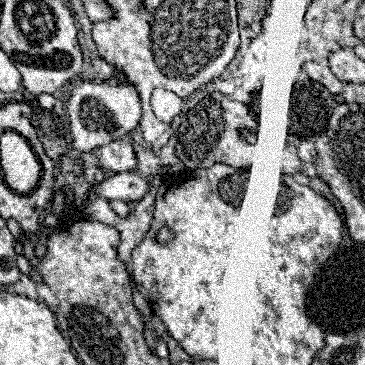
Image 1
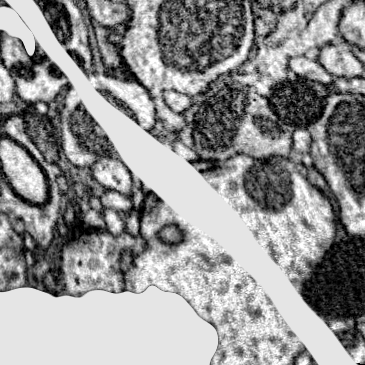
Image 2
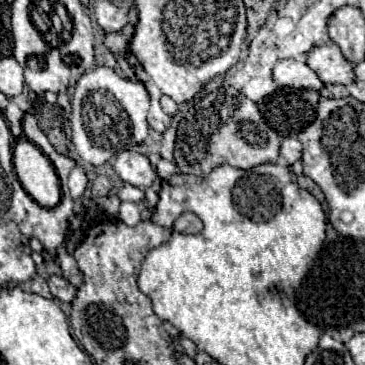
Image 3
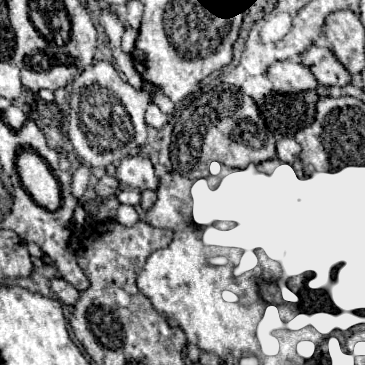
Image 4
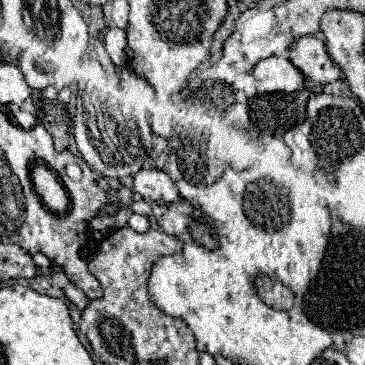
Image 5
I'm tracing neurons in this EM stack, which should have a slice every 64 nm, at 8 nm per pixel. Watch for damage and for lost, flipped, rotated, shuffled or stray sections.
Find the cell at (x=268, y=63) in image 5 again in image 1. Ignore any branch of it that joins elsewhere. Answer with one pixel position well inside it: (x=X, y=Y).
(x=319, y=72)

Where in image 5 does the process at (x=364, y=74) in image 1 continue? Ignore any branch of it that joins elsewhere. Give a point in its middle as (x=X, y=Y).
(x=310, y=54)

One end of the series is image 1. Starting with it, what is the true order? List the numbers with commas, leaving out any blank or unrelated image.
1, 2, 3, 4, 5

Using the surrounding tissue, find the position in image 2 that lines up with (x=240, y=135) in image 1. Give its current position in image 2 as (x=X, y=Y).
(x=264, y=128)

